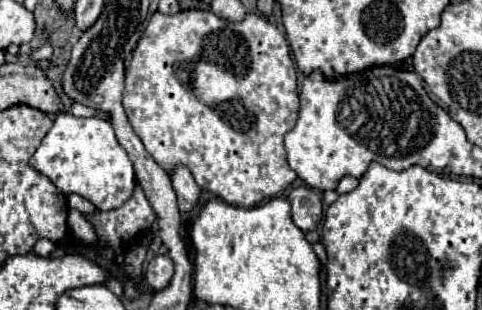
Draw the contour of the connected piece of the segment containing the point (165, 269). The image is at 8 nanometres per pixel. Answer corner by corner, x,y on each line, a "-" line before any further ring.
155,256
147,270
145,270
145,280
153,290
165,288
173,278
173,262
169,256

